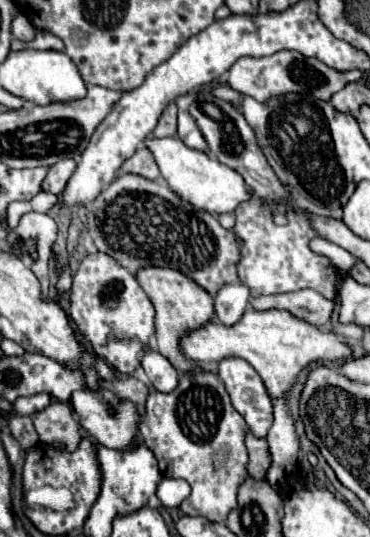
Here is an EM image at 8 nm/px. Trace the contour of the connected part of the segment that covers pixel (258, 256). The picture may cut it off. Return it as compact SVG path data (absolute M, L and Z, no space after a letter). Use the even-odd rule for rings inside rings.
M254 196L252 200L236 208L234 234L238 234L238 238L242 240L242 258L238 262L238 276L242 284L250 286L252 296L312 288L322 296L326 296L328 300L334 298L336 268L330 266L328 258L318 256L308 248L308 242L310 238L316 236L316 232L312 230L304 214L294 214L288 206L268 204L258 196ZM272 210L284 212L288 216L288 224L276 226L272 222Z

